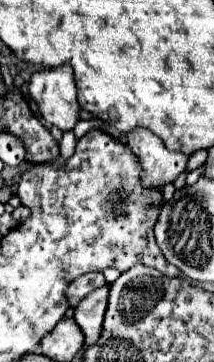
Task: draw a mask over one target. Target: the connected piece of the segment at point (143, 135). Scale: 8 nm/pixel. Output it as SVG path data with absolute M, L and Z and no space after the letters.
M136 128L128 132L126 144L136 154L142 166L140 182L144 184L144 188L162 190L166 184L174 182L186 170L188 156L180 152L170 152L162 144L162 140L146 128Z

